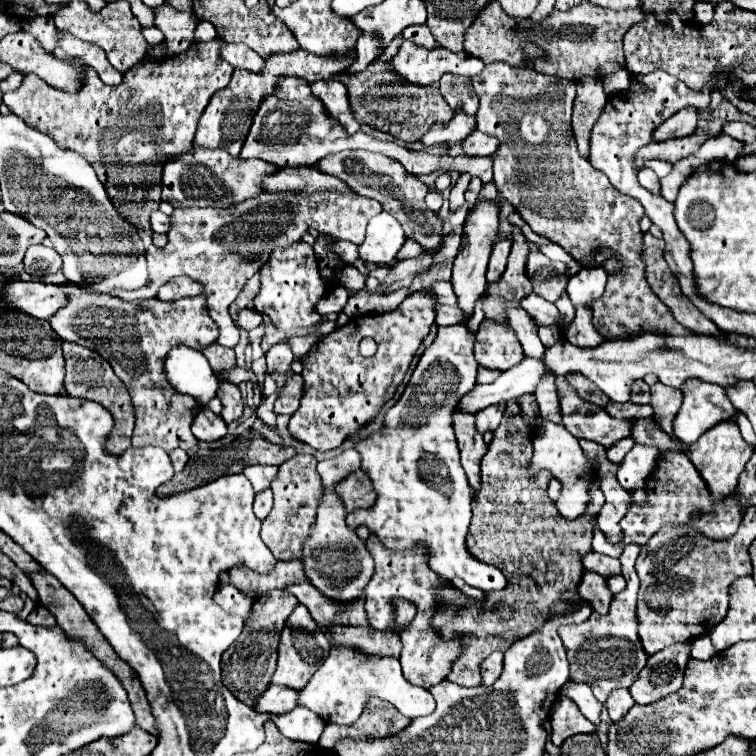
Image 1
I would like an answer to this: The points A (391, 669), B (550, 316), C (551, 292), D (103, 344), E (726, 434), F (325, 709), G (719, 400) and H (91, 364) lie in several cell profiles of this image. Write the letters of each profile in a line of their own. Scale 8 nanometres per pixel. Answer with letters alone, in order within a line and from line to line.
A F
B
C
D
E
G
H

